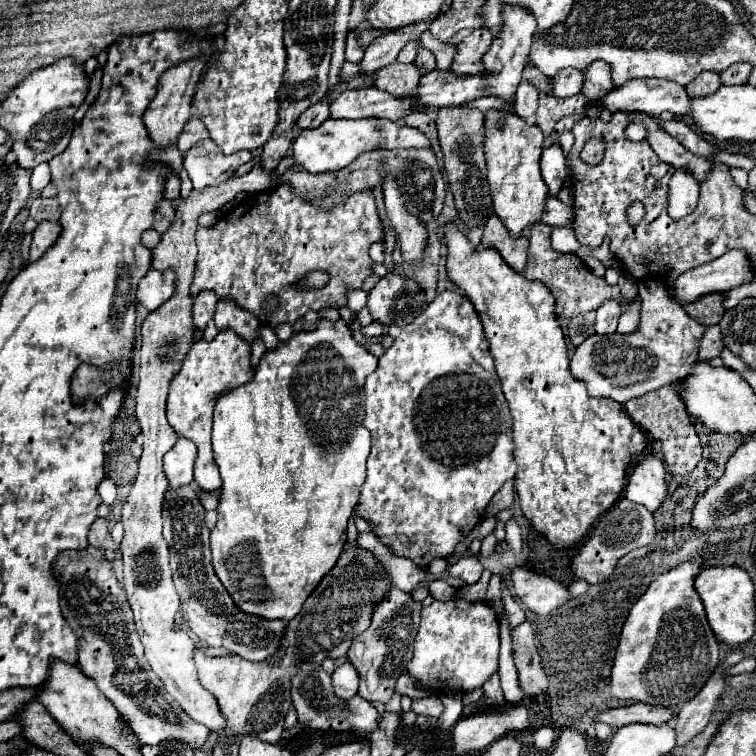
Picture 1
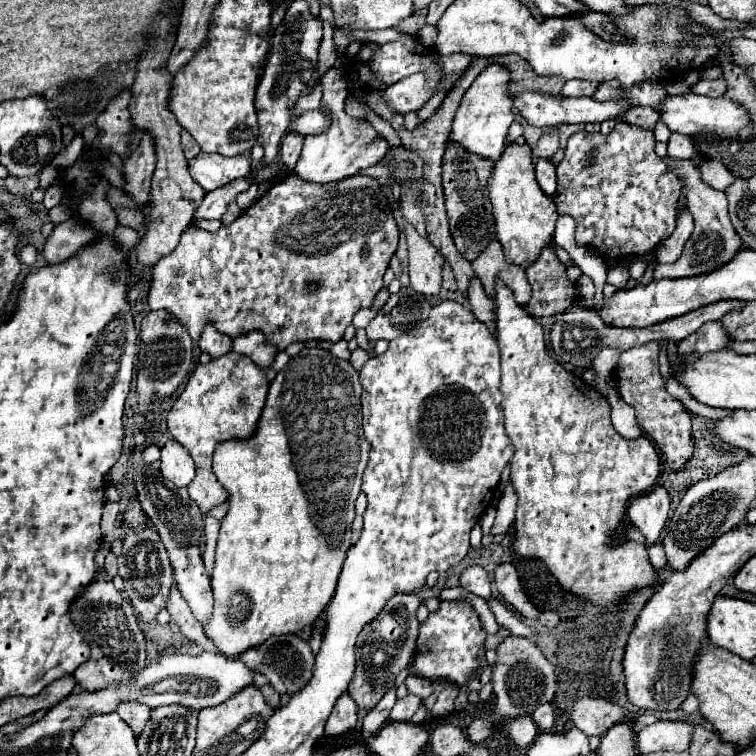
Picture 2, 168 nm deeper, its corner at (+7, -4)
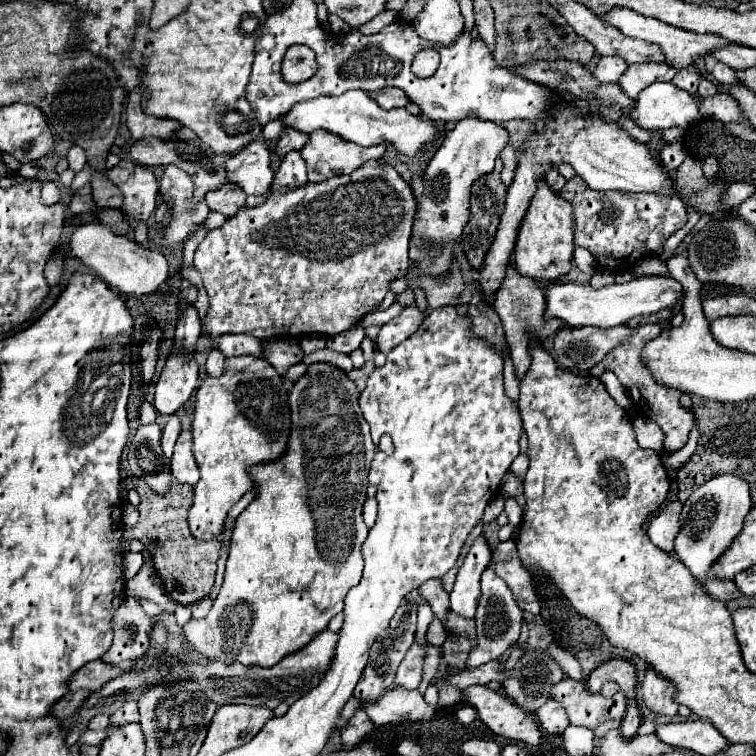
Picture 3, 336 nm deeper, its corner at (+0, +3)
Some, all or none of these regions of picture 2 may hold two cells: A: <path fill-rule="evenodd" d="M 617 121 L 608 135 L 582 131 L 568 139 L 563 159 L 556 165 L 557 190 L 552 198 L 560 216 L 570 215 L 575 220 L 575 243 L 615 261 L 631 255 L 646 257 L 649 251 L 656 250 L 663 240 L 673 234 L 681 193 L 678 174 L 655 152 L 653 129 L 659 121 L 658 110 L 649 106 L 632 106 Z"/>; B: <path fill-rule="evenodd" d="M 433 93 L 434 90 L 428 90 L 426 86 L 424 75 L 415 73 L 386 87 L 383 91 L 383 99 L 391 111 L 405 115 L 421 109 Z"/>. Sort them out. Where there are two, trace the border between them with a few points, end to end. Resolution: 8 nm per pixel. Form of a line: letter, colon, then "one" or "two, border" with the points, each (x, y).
A: two, border (618, 121), (621, 120), (629, 124), (652, 129)
B: one

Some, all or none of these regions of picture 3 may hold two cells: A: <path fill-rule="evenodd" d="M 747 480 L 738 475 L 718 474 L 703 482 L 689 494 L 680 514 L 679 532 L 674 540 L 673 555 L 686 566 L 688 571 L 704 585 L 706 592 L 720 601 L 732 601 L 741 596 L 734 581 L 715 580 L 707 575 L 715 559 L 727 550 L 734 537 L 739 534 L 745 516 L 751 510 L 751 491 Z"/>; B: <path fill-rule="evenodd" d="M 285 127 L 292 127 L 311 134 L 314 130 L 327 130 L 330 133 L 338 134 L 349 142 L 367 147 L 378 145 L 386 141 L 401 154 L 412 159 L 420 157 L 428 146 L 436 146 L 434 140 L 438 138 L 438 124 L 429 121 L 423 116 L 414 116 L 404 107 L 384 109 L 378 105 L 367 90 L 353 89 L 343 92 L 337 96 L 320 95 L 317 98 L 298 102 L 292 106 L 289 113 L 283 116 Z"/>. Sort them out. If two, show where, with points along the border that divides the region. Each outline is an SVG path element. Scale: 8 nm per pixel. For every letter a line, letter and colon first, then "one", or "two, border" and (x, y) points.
A: one
B: one

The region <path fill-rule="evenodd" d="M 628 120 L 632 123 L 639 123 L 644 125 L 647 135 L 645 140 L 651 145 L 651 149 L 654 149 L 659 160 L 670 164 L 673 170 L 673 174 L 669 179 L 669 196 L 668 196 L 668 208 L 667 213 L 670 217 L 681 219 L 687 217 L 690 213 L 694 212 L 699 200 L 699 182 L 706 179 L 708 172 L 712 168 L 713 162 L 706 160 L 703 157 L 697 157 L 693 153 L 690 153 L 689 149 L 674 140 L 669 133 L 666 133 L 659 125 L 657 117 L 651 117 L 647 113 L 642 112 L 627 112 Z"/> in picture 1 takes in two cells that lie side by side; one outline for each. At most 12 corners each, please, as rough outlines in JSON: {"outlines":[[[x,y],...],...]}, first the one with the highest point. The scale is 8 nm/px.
{"outlines":[[[627,112],[629,122],[644,125],[659,160],[684,168],[698,182],[711,160],[690,153],[660,127],[657,117]],[[684,168],[669,179],[667,213],[681,219],[694,212],[699,182]]]}

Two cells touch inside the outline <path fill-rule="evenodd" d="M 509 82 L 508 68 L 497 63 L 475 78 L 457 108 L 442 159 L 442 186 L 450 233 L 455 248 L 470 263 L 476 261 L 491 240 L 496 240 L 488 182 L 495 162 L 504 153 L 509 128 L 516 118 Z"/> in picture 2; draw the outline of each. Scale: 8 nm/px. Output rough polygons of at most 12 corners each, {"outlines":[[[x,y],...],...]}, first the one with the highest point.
{"outlines":[[[494,63],[457,108],[447,143],[496,162],[515,122]],[[448,142],[442,186],[450,233],[472,263],[491,240],[495,162]]]}

